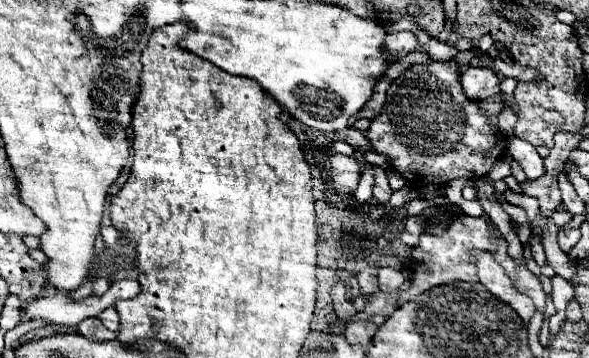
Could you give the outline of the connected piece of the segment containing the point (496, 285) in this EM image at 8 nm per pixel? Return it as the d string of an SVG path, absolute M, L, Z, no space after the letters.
M472 250L472 260L474 260L476 268L478 268L478 278L486 286L486 290L490 290L502 302L512 306L520 314L524 324L528 324L528 320L534 314L534 304L532 304L532 300L528 296L524 296L522 292L516 290L516 286L506 276L500 262L496 262L492 252L488 252L488 250Z

